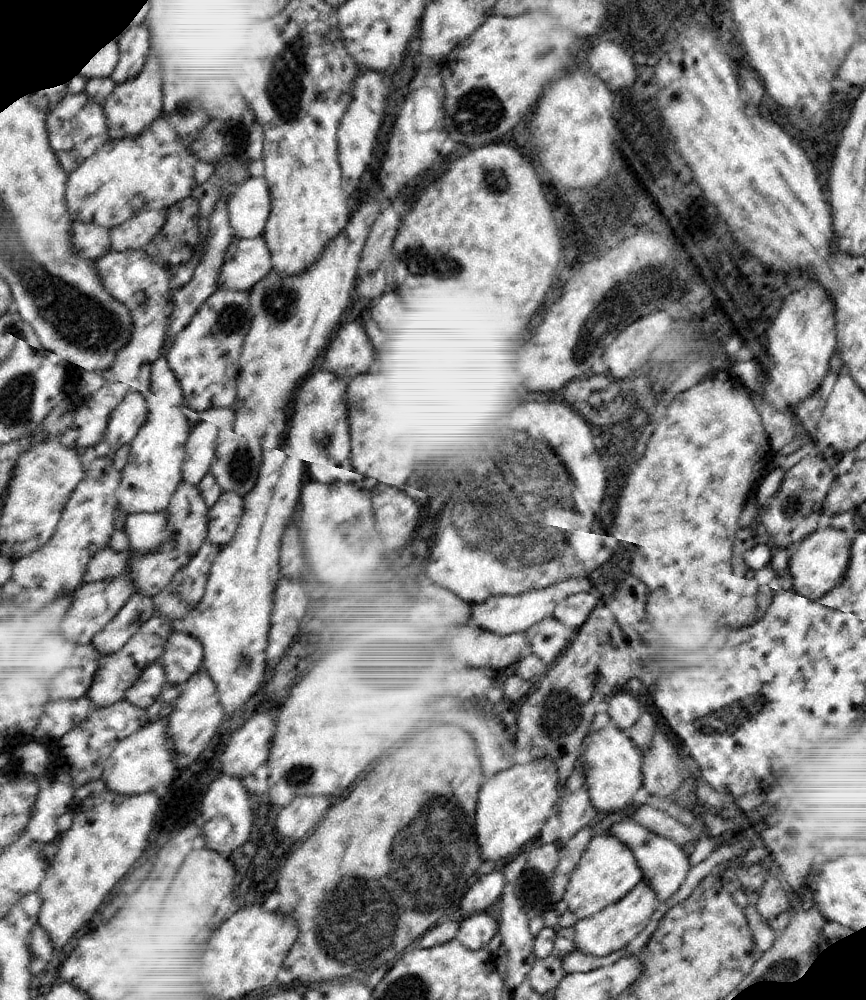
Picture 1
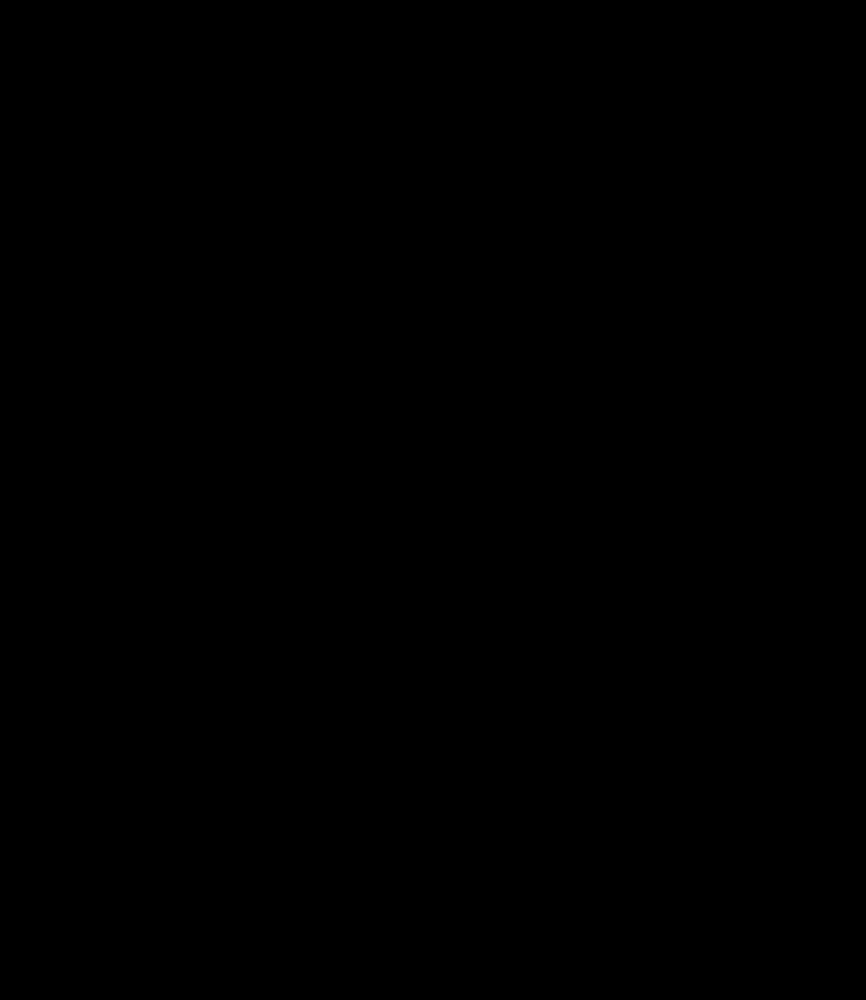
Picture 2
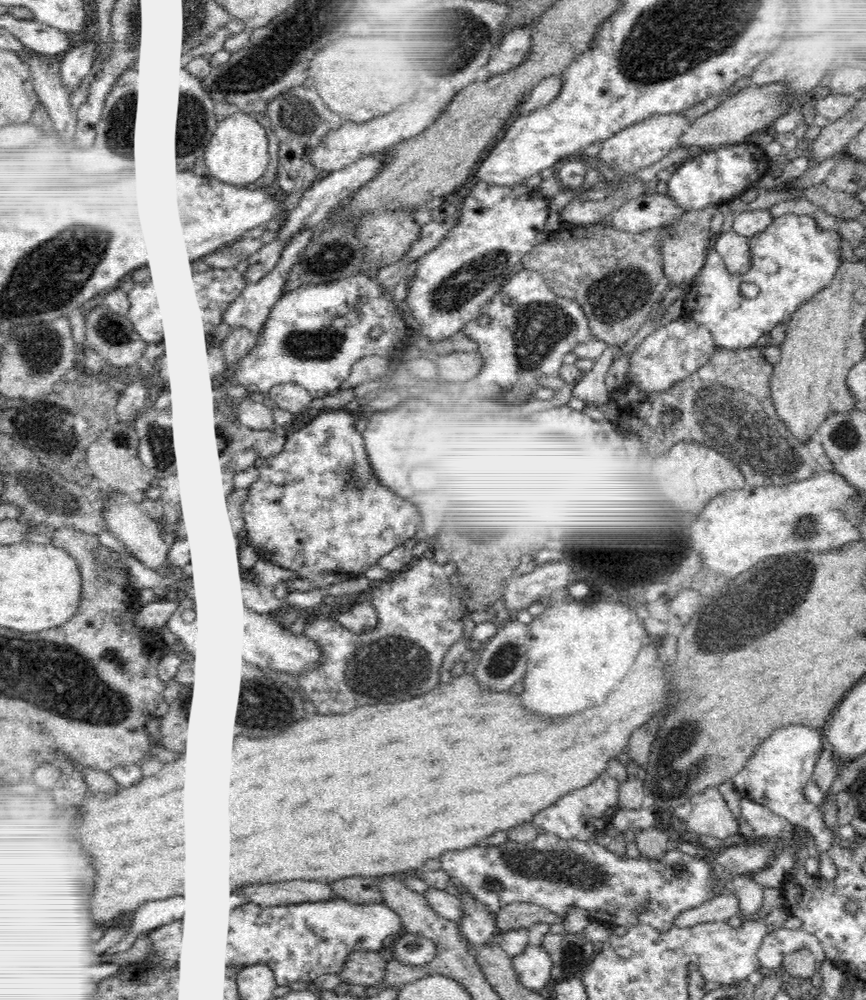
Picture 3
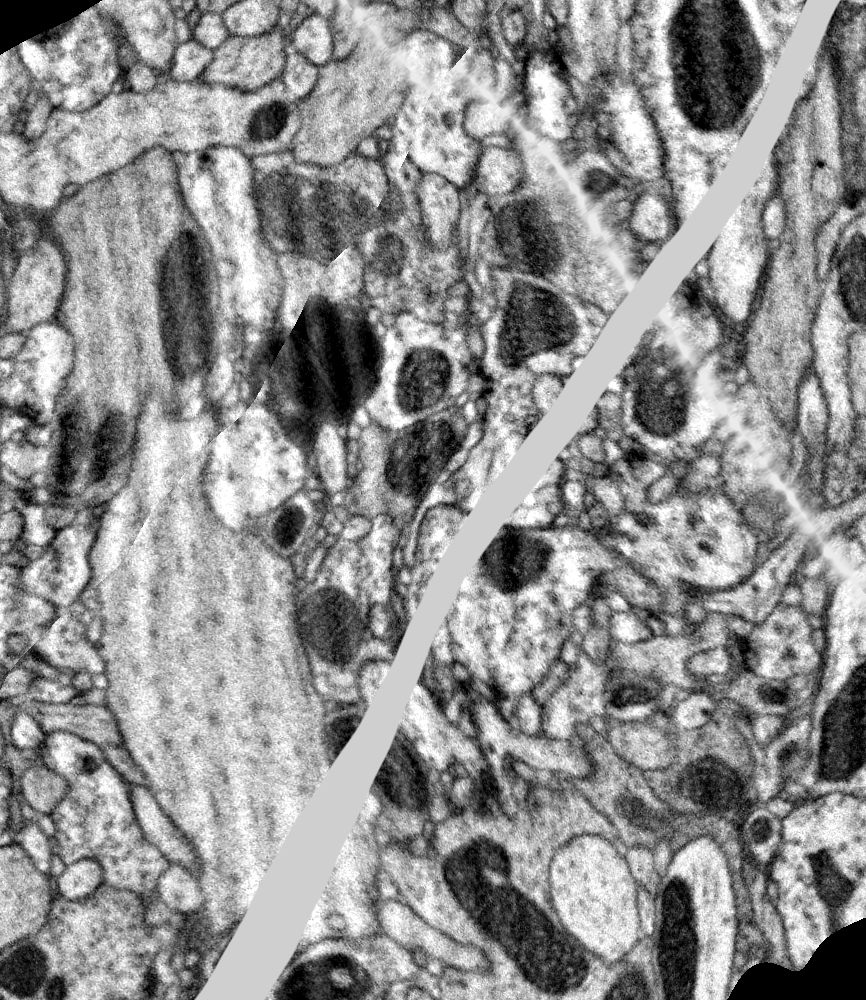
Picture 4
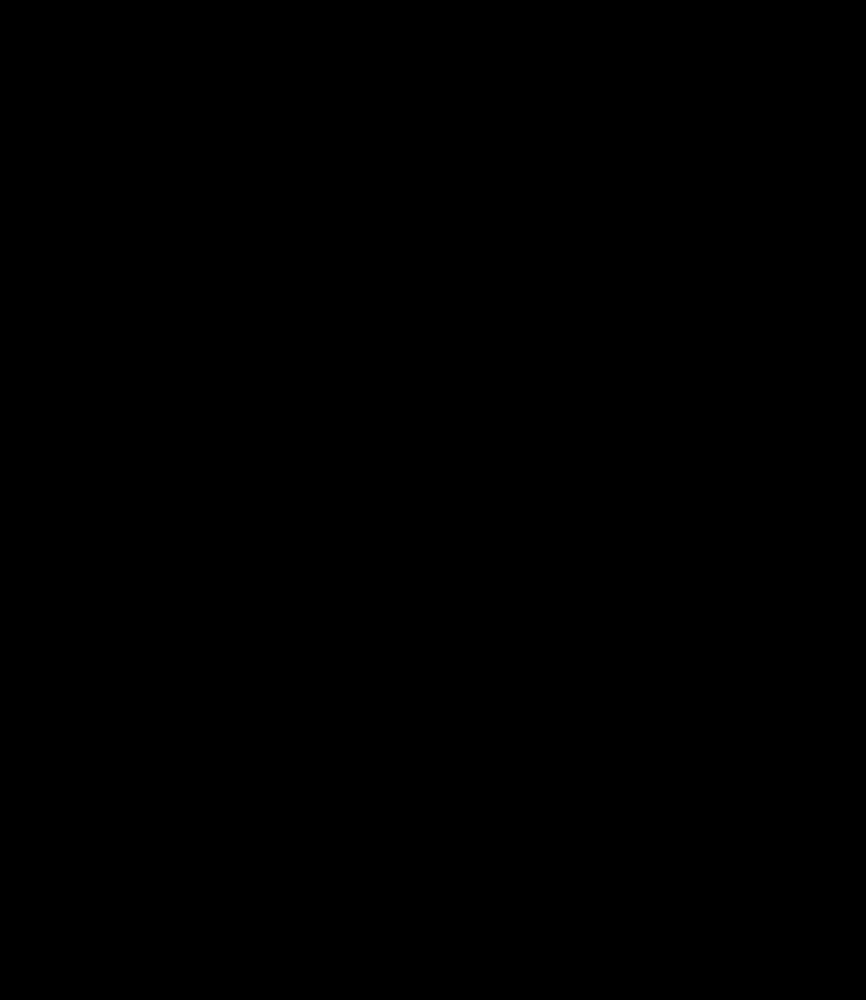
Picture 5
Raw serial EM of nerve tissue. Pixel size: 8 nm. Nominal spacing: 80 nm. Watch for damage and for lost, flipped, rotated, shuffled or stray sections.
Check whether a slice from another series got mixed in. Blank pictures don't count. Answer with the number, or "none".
1

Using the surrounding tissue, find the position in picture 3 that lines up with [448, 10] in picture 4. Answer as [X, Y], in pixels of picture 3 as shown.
[844, 197]

